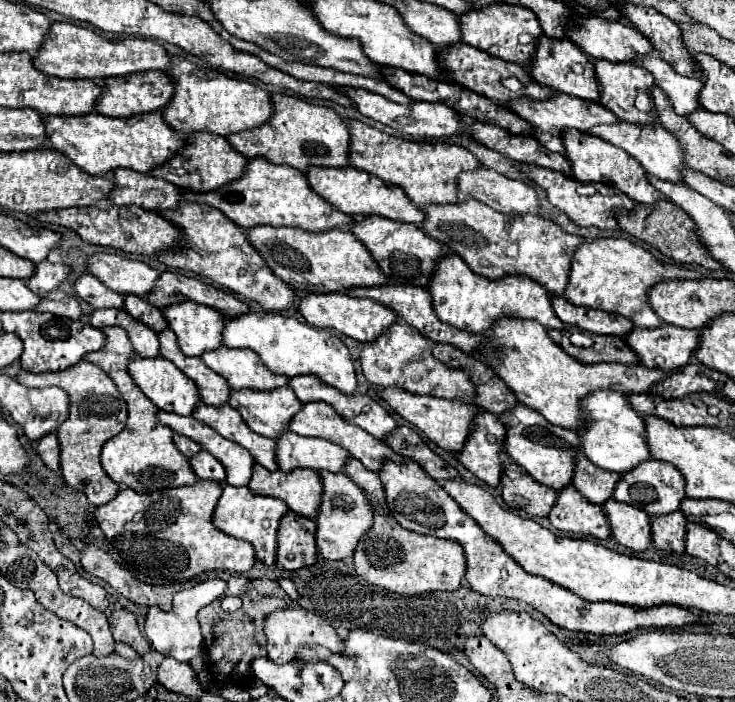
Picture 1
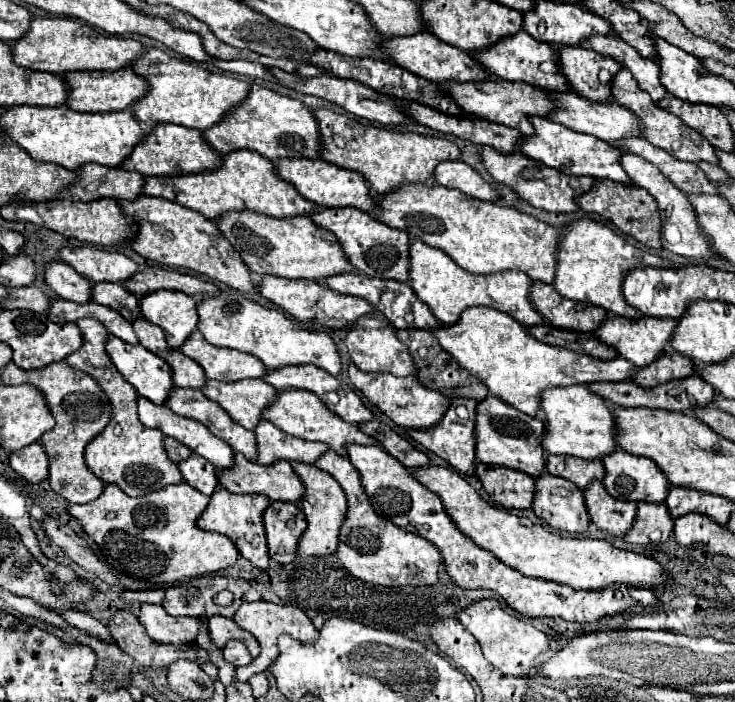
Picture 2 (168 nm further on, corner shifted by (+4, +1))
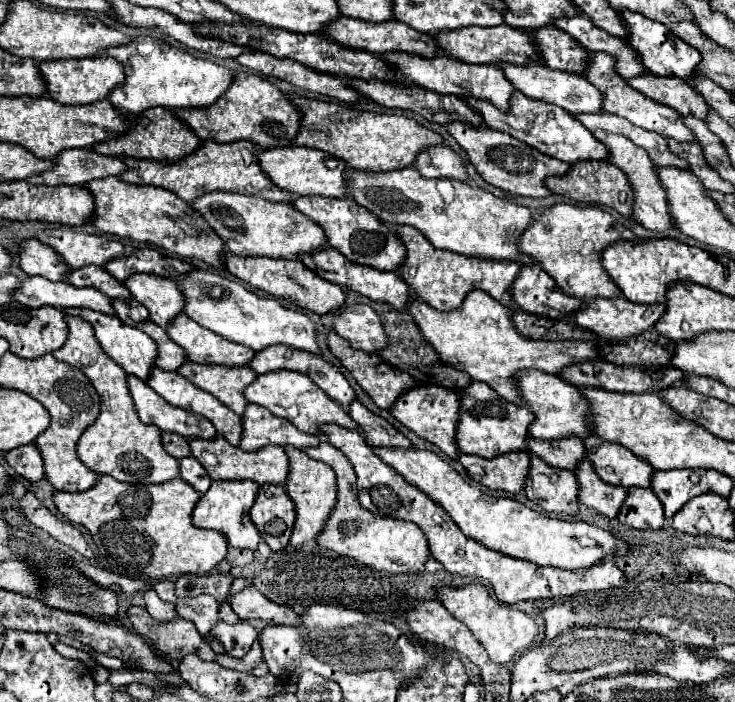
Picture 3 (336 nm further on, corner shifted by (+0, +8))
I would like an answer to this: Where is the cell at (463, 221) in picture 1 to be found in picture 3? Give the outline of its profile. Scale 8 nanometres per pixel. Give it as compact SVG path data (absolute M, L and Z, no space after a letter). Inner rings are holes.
M414 167L386 171L386 173L366 173L350 169L346 173L350 185L350 197L358 201L358 205L366 207L368 211L376 213L386 225L410 225L416 227L436 249L448 249L466 257L480 257L480 259L494 259L494 261L518 261L522 265L538 265L526 253L518 249L520 233L534 221L532 213L516 205L512 201L500 199L484 189L474 189L468 183L450 179L426 179L418 175Z

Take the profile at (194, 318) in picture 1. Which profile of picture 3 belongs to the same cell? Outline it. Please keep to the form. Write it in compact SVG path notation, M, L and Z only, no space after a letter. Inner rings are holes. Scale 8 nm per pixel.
M136 273L124 281L124 285L130 289L132 297L150 311L150 319L164 329L168 329L170 323L184 313L186 297L174 279Z

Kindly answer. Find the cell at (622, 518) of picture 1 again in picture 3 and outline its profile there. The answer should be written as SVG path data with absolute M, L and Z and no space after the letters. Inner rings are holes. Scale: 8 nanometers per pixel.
M582 459L578 469L576 469L576 479L580 483L580 493L578 493L578 499L580 503L584 503L586 507L614 519L622 507L622 503L626 501L626 495L628 491L624 487L616 487L616 485L610 485L606 481L602 481L590 459Z

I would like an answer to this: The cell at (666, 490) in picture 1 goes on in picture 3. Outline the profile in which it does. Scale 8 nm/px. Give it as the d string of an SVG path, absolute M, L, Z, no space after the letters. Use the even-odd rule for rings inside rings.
M590 435L584 439L588 459L592 461L596 473L602 481L620 487L650 487L654 467L650 467L644 459L638 459L632 451L622 445L604 441L600 437Z

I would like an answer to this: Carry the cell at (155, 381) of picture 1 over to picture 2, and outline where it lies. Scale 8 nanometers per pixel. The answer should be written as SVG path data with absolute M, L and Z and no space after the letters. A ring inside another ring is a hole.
M108 334L106 352L118 372L136 388L136 392L154 404L164 404L172 388L170 366L140 344L128 344Z

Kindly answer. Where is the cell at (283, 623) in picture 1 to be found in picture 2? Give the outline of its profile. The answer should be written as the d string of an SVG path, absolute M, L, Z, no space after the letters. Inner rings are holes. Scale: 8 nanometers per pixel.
M258 600L258 602L246 602L246 604L242 604L240 608L238 608L238 612L234 614L234 618L232 618L240 628L244 628L244 630L248 630L250 634L254 634L256 636L256 640L260 642L260 646L262 646L262 652L260 652L260 656L252 662L252 664L248 664L248 666L244 666L244 668L238 668L238 680L242 682L246 682L254 672L262 672L262 670L266 670L272 662L274 662L274 656L276 656L276 640L278 640L278 636L282 636L282 634L290 634L292 638L296 638L296 640L300 640L300 642L314 642L314 638L318 636L318 630L312 626L312 622L310 622L310 618L300 610L300 608L296 608L296 606L278 606L278 604L270 604L270 602L264 602L264 600Z

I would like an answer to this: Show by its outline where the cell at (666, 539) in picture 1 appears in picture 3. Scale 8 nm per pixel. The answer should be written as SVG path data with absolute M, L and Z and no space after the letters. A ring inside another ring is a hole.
M632 487L618 513L618 521L632 529L662 529L664 507L652 489Z

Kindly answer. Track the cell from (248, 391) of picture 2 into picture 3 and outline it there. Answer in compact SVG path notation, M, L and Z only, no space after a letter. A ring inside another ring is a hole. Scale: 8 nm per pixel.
M186 361L178 373L182 373L196 387L218 397L226 407L234 413L244 415L248 399L244 397L244 389L258 377L250 367L220 367L220 365L200 365L194 361Z

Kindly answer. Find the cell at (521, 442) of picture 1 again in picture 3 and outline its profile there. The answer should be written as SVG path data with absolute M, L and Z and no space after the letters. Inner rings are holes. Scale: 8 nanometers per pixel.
M474 381L462 391L462 407L458 421L458 449L460 453L480 455L486 459L510 453L510 451L528 451L528 427L534 421L534 413L524 405L514 405L502 399L486 383Z

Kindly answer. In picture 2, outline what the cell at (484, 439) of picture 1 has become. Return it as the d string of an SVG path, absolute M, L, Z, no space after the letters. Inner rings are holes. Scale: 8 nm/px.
M452 398L450 400L450 406L444 414L444 418L434 424L432 428L426 428L426 430L408 430L410 438L416 440L418 444L422 444L424 448L428 448L430 452L434 452L436 456L440 456L442 460L446 460L452 468L456 468L460 474L474 474L474 462L476 462L476 454L474 454L474 418L476 418L476 400L472 398ZM458 404L464 404L466 410L468 410L468 418L466 420L460 420L456 416L456 406Z

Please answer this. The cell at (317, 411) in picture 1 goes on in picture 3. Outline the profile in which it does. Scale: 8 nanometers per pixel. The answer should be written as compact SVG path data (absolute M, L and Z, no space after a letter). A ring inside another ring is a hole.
M282 369L282 371L258 375L258 379L246 387L246 399L250 403L266 407L268 411L272 411L274 415L278 415L282 419L288 419L300 431L312 433L318 437L324 437L320 429L322 429L322 425L328 425L328 423L336 423L344 429L358 429L354 419L348 415L348 411L340 403L332 401L316 383L312 383L306 375L296 373L296 371L284 371Z

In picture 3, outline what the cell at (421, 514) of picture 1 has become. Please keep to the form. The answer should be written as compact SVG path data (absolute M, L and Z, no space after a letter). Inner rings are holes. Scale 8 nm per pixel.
M324 425L322 431L326 433L326 439L340 449L350 463L354 465L354 471L358 475L358 499L360 503L372 511L374 515L382 517L398 517L404 521L416 523L428 543L430 543L430 553L434 559L438 559L448 573L456 575L474 575L486 579L494 591L496 597L504 603L518 603L518 601L528 601L528 599L560 599L560 597L574 597L578 593L590 593L590 591L608 591L614 587L614 583L624 583L626 575L616 569L614 563L598 563L598 567L590 567L586 571L564 571L556 567L538 567L528 561L520 561L514 557L508 557L504 553L492 551L478 541L466 537L458 525L450 519L450 515L436 505L424 491L408 483L396 469L392 469L388 463L384 463L376 453L374 447L366 445L366 437L358 431L342 429L338 425Z

